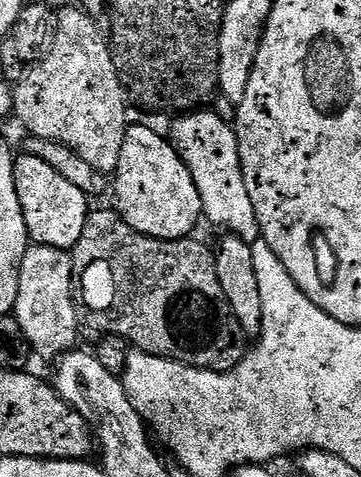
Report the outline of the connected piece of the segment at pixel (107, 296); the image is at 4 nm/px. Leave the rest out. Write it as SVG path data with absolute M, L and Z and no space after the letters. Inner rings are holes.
M117 211L89 213L89 219L84 222L84 234L80 234L80 242L72 250L74 261L74 274L77 280L76 303L78 306L78 319L81 327L90 331L90 336L98 340L101 336L119 336L122 340L131 340L133 347L140 352L150 352L153 356L163 356L169 360L175 360L181 364L187 364L193 368L206 368L210 372L231 372L244 355L244 337L242 327L232 310L228 306L228 298L224 298L224 289L220 286L220 278L216 274L216 262L211 245L201 244L195 238L181 240L161 240L160 238L149 237L128 226L128 222L122 220Z

